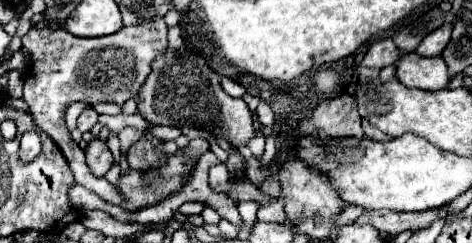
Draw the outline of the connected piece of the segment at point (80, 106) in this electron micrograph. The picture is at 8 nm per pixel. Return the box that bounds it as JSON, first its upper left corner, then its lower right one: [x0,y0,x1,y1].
[66,102,86,130]

